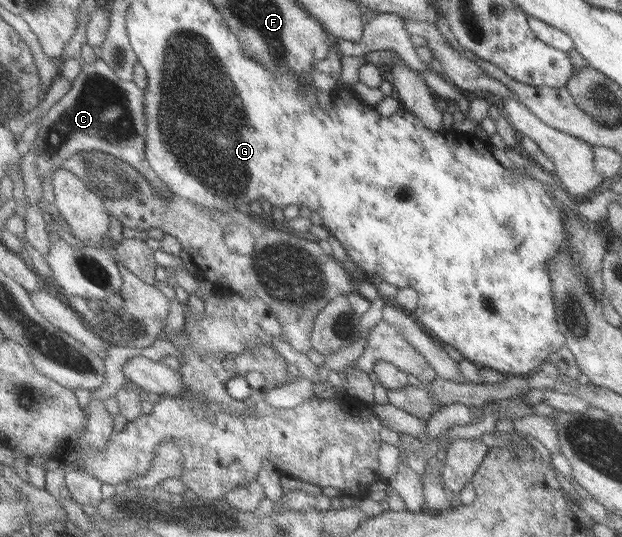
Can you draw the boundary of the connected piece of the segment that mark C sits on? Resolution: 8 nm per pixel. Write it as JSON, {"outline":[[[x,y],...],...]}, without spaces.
{"outline":[[[74,55],[73,58],[83,64],[81,72],[72,81],[72,86],[50,110],[38,120],[41,124],[41,133],[33,141],[39,148],[37,155],[37,168],[41,177],[53,175],[59,168],[63,167],[65,160],[78,154],[100,155],[102,153],[110,154],[130,164],[139,174],[143,174],[149,184],[161,192],[161,194],[171,194],[169,187],[157,176],[157,172],[151,168],[147,160],[147,119],[144,108],[144,90],[139,88],[135,82],[121,80],[117,73],[109,67],[105,61],[97,58],[93,63],[87,63],[80,55]]]}

